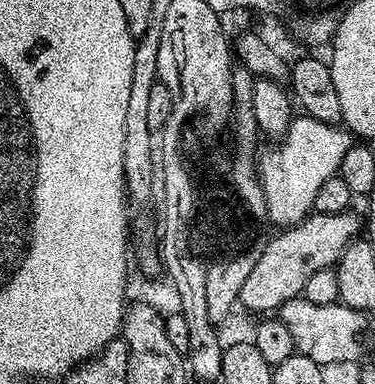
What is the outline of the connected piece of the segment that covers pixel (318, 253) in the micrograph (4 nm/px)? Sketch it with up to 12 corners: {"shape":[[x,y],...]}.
{"shape":[[312,212],[259,249],[238,304],[267,315],[345,244],[341,213]]}

